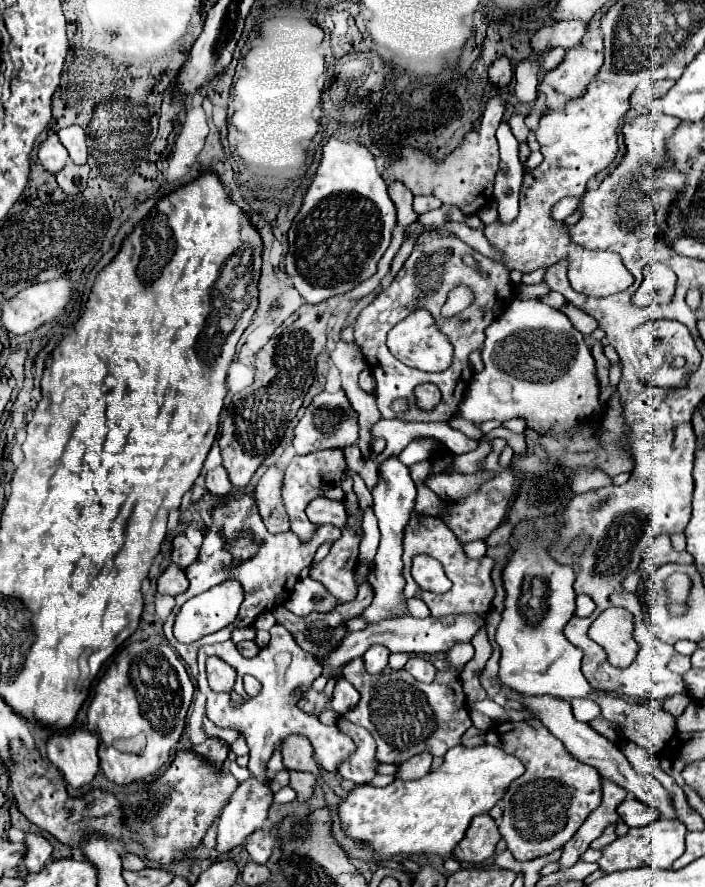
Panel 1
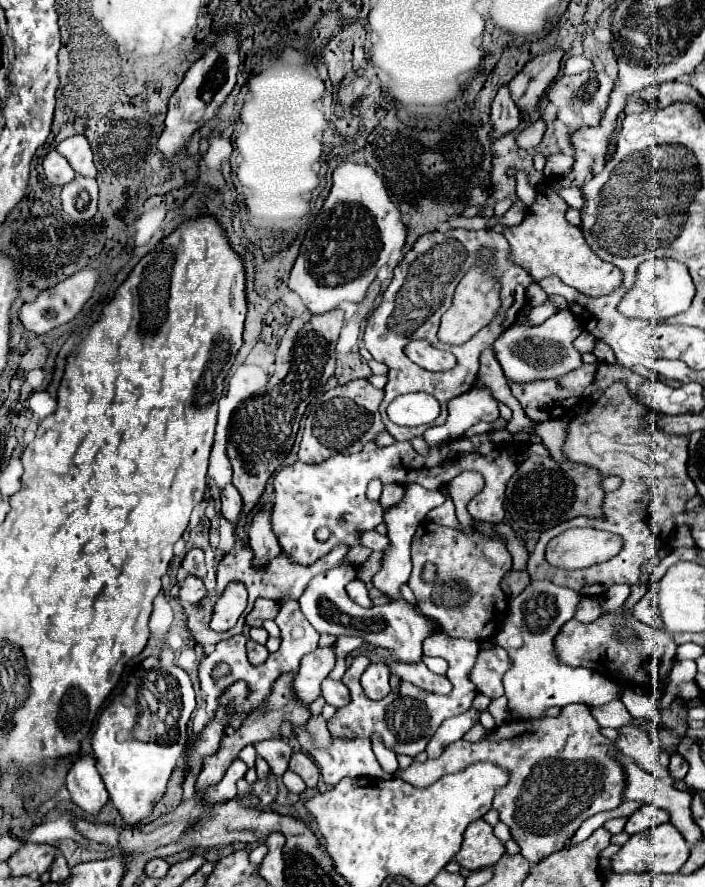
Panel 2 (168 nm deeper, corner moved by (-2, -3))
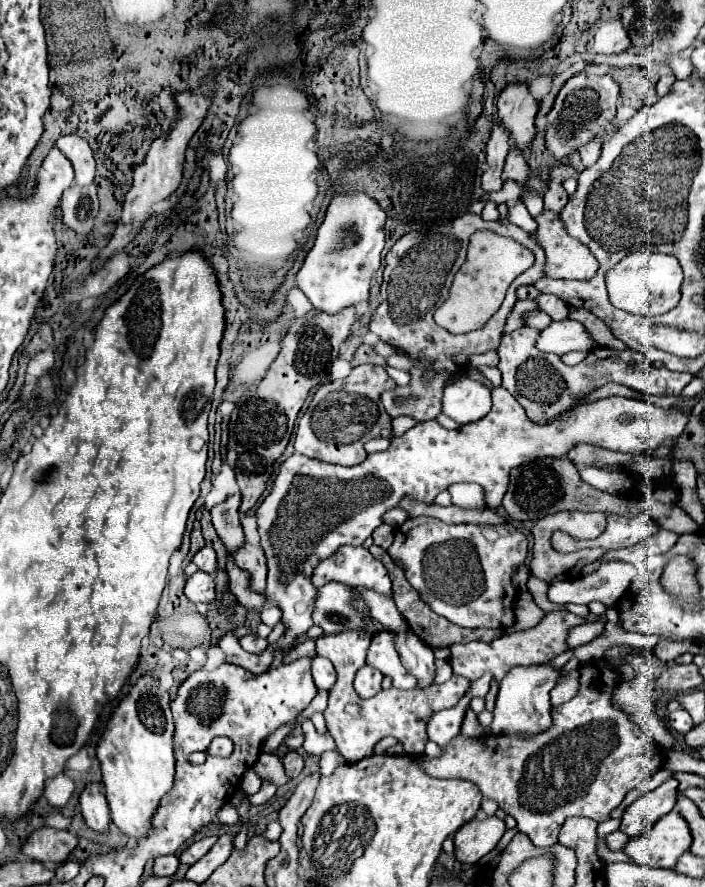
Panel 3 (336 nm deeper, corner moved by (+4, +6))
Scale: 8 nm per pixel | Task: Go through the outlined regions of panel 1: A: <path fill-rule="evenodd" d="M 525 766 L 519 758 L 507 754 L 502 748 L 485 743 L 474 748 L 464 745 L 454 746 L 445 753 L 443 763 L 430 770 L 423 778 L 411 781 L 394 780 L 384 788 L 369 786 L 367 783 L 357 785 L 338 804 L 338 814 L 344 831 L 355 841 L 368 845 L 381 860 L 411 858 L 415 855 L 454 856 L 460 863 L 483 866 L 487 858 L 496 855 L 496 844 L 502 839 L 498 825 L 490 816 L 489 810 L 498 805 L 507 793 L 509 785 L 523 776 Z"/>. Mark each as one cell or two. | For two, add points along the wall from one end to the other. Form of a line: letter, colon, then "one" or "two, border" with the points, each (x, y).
A: two, border (487, 813), (477, 814), (470, 820), (464, 835), (452, 849), (452, 855)

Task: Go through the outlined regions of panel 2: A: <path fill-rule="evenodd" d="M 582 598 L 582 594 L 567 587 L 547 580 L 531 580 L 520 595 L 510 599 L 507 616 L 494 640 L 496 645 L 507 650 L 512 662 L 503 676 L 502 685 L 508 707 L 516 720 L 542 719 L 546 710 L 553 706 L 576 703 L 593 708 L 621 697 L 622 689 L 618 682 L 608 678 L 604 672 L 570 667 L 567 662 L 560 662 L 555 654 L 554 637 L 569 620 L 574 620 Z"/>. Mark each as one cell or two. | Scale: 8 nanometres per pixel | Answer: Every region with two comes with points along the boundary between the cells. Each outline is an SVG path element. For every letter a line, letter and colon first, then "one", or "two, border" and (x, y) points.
A: one

